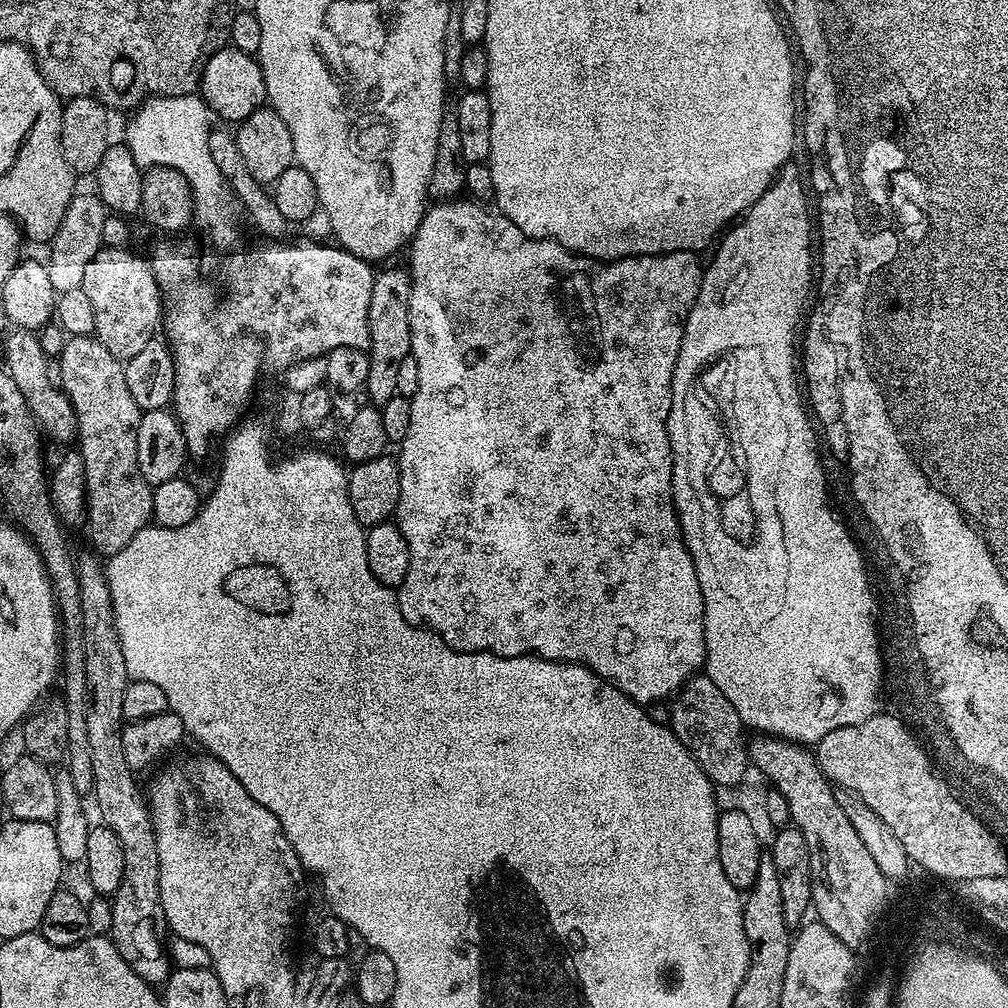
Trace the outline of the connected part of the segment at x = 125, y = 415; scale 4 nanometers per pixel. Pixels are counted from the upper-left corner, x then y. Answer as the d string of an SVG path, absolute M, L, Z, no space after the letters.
M95 335L90 336L68 336L65 339L64 349L60 352L60 372L58 368L58 383L64 389L64 393L70 398L70 402L74 406L74 414L76 415L76 434L78 437L78 451L80 459L84 461L84 490L86 493L86 529L92 535L91 547L95 549L101 557L111 558L114 554L118 554L118 550L122 550L122 546L126 546L126 542L130 542L130 538L134 538L134 534L138 534L146 527L149 527L152 520L152 489L153 485L146 482L146 478L142 478L142 470L138 470L138 422L142 415L142 409L138 406L138 402L134 402L130 390L126 387L126 374L124 373L124 364L118 358L114 358L114 354L110 354L110 350L106 350L106 346L102 346L102 342L97 340Z

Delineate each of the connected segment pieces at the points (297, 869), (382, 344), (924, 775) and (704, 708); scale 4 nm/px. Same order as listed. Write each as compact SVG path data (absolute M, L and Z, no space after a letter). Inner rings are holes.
M207 754L199 755L181 764L165 763L153 778L148 794L146 792L146 805L158 842L164 917L173 937L181 936L188 942L198 942L198 946L206 949L206 954L210 954L212 959L213 972L240 968L240 962L246 958L252 966L256 960L260 968L268 960L270 944L278 941L280 950L290 950L290 938L284 932L270 932L270 918L284 918L280 912L280 888L286 888L288 892L301 891L302 865L278 818L246 794L246 786L226 770L223 762ZM268 888L278 888L278 896L268 896Z
M403 267L377 271L374 290L370 290L370 346L367 348L370 374L366 374L363 391L373 405L390 402L398 390L398 370L402 362L412 354L410 346L410 310L408 299L412 289L412 277ZM404 271L404 272L403 272Z
M874 717L854 726L830 730L830 734L826 734L826 738L815 745L814 755L827 780L854 793L859 800L866 802L866 806L870 806L870 810L874 810L874 814L878 814L878 818L882 818L882 822L886 822L886 826L890 826L890 830L894 830L894 835L898 837L898 842L902 842L913 865L921 864L930 875L941 876L944 880L973 882L976 879L986 879L992 882L1003 877L1005 855L1001 855L1000 848L989 839L980 824L953 803L945 788L928 772L919 748L912 744L908 736L904 736L896 720L892 720L892 724L880 724L880 719Z
M697 674L688 680L676 693L672 704L672 732L686 746L686 750L702 766L702 770L712 779L717 789L734 788L745 782L749 775L750 757L744 735L746 729L738 718L738 710L730 706L726 694L714 686L707 674Z

